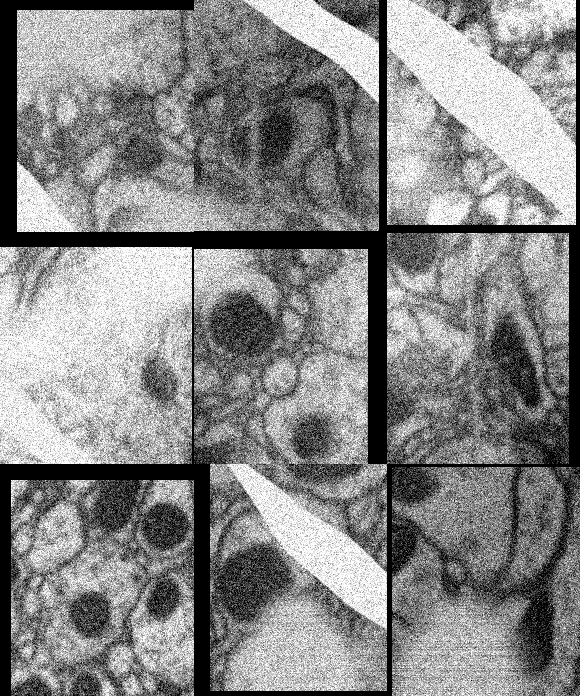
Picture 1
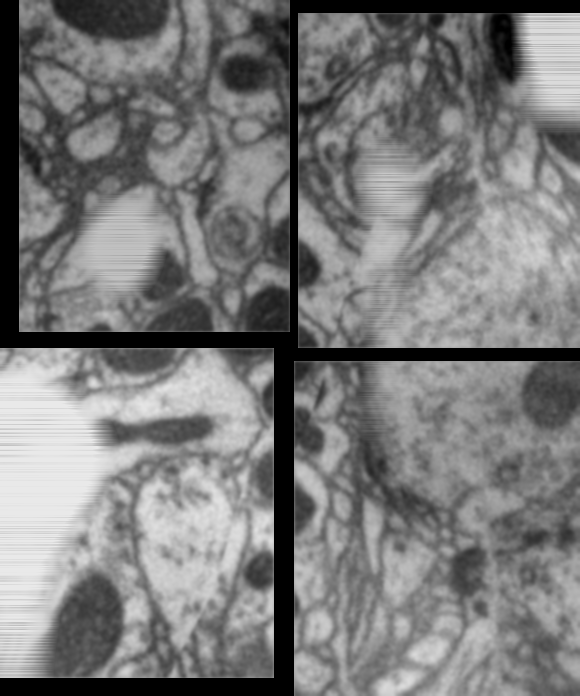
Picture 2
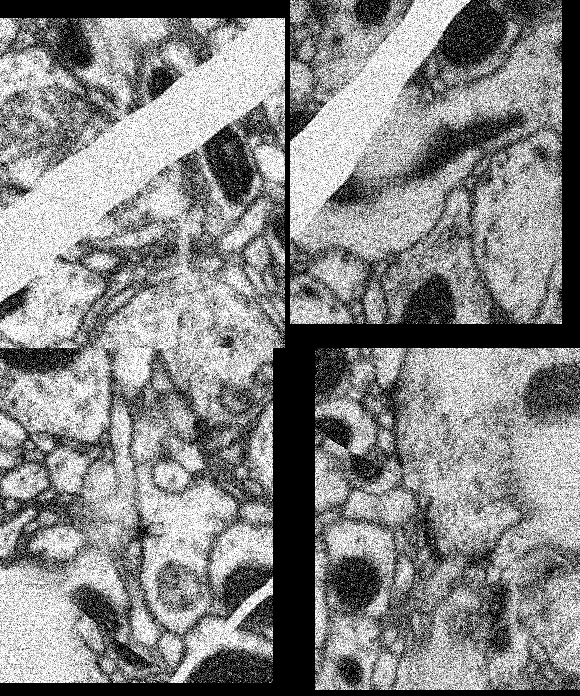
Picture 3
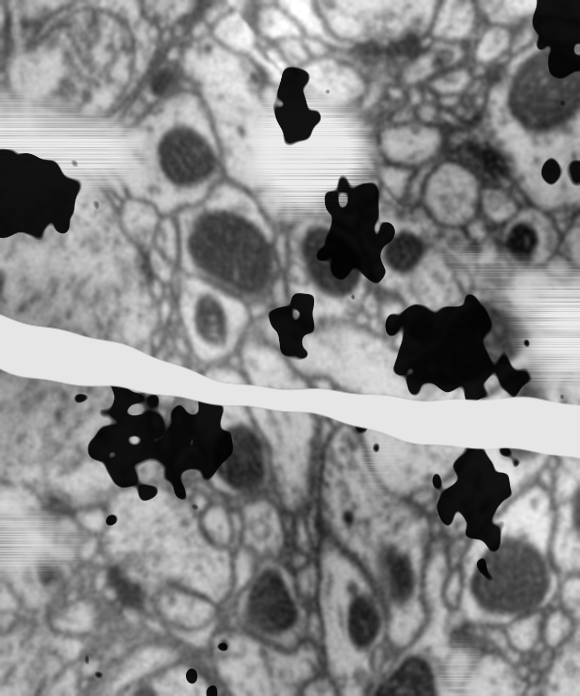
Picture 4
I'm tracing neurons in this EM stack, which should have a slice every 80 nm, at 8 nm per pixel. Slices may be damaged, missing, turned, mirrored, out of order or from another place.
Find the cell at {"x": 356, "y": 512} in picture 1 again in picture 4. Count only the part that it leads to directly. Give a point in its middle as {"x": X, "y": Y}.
{"x": 167, "y": 238}

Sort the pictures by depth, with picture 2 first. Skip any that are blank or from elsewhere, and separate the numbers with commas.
2, 3, 4, 1

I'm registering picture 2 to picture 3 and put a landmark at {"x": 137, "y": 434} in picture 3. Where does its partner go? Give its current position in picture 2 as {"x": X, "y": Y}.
{"x": 218, "y": 88}

